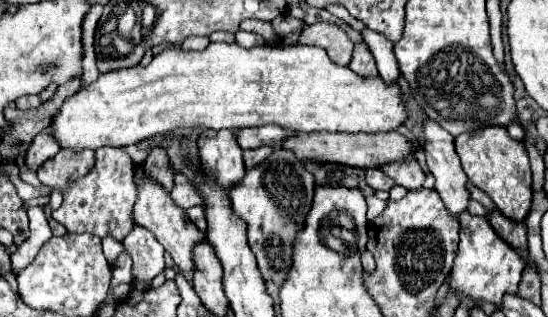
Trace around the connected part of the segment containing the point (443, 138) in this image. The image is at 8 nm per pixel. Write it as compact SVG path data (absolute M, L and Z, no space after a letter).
M428 117L422 121L424 129L424 153L430 173L436 177L434 189L442 197L446 209L452 215L460 215L468 207L466 173L460 167L460 159L454 151L454 137L446 133L436 121Z

